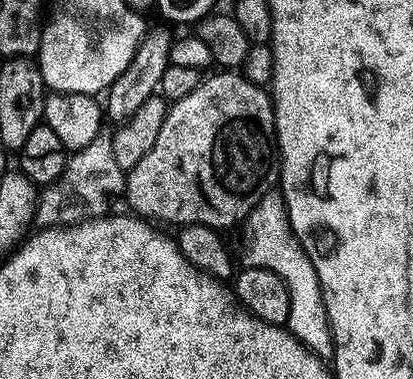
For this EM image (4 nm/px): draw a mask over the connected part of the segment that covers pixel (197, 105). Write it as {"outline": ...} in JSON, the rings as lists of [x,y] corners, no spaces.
{"outline":[[[218,70],[215,73],[215,76],[207,75],[202,84],[196,86],[196,90],[192,90],[192,94],[188,94],[188,98],[169,105],[164,118],[164,126],[160,126],[160,134],[156,134],[156,146],[152,146],[152,150],[148,150],[148,154],[144,154],[144,158],[140,158],[140,162],[136,162],[136,166],[126,172],[124,200],[130,203],[131,209],[129,208],[129,211],[131,213],[142,218],[149,218],[154,222],[171,220],[174,226],[203,224],[219,230],[227,230],[226,228],[240,223],[241,220],[243,223],[249,217],[250,211],[256,206],[256,202],[260,202],[260,198],[264,198],[264,194],[271,191],[279,183],[280,157],[278,154],[278,139],[274,129],[274,102],[271,93],[265,87],[258,87],[252,81],[247,80],[244,75],[237,71]]]}

